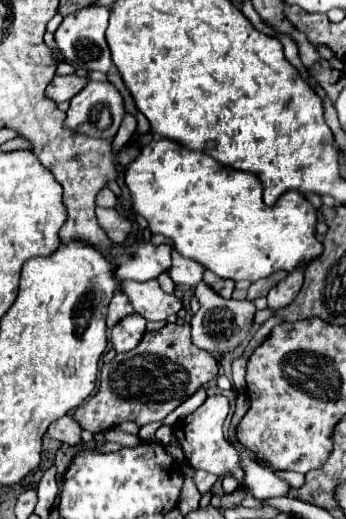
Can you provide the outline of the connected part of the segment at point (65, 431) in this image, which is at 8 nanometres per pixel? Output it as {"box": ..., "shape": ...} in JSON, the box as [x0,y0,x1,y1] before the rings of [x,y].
{"box":[47,416,81,446],"shape":[[[63,416],[59,420],[55,420],[47,434],[57,440],[57,442],[65,442],[69,446],[77,446],[81,442],[81,426],[71,418],[71,416]]]}

